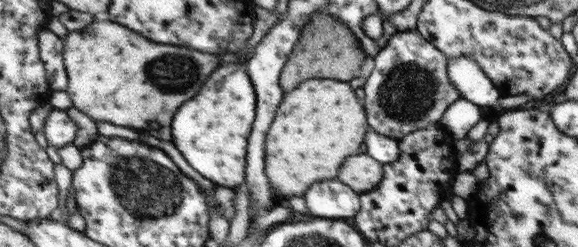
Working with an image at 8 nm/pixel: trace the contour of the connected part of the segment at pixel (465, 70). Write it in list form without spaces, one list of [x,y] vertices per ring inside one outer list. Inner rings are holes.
[[[460,55],[447,59],[447,62],[449,79],[457,87],[461,98],[479,107],[495,107],[501,95],[471,58]]]

